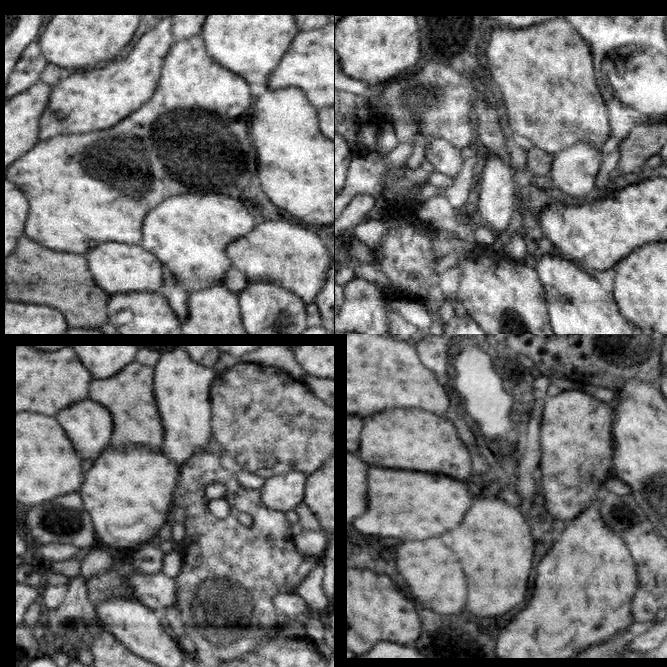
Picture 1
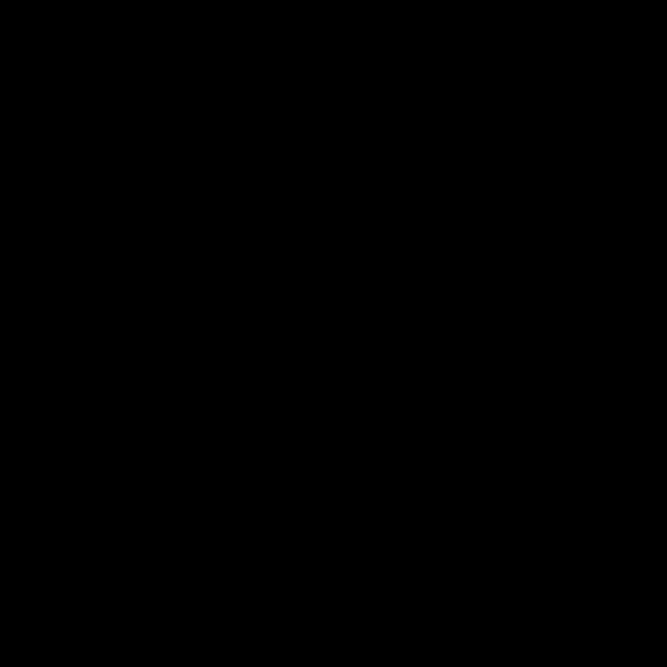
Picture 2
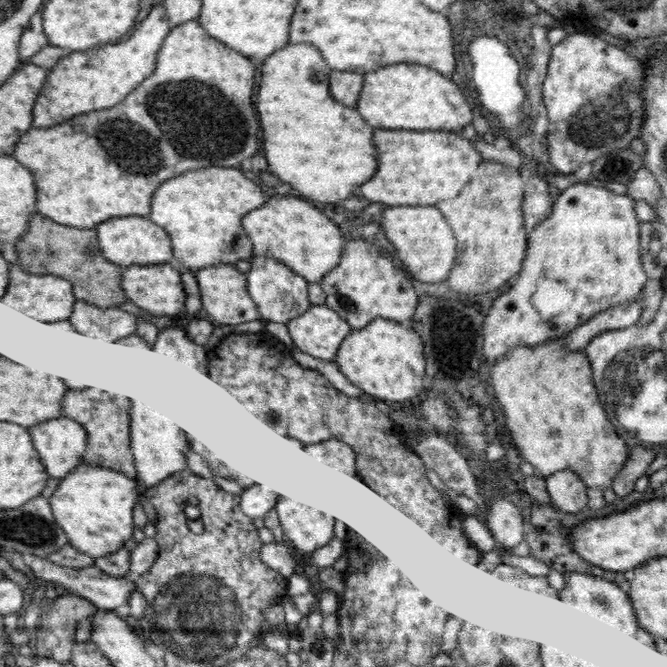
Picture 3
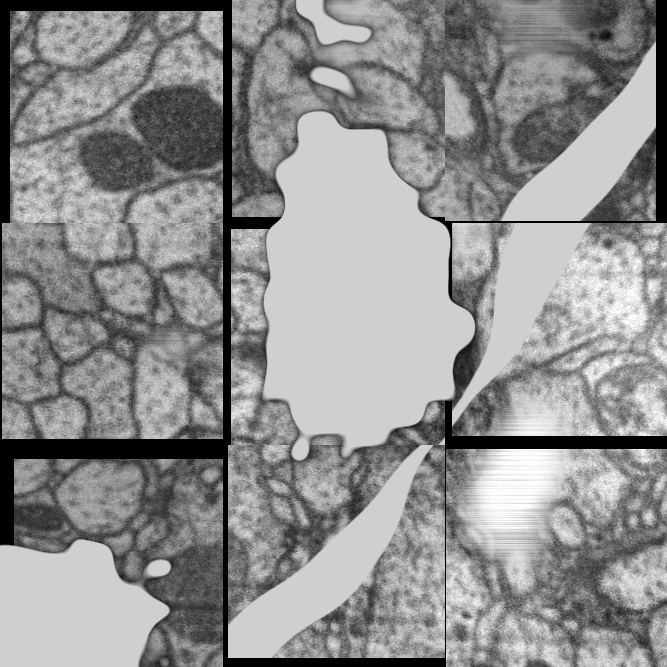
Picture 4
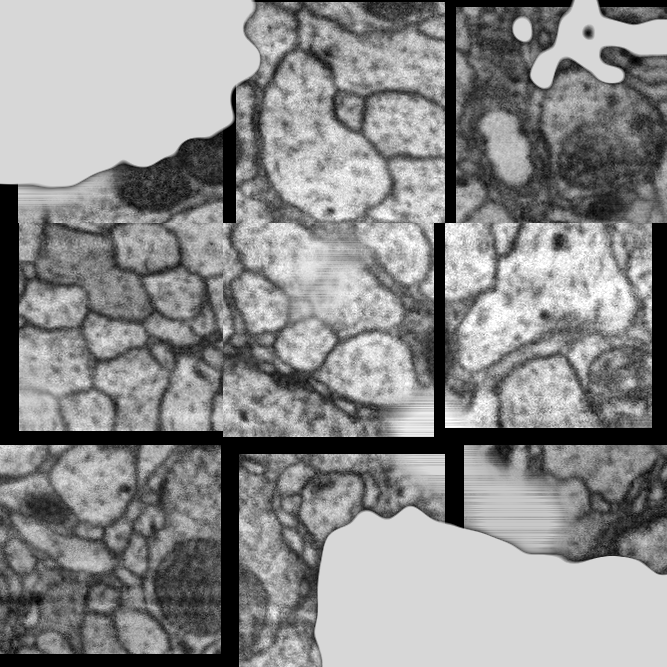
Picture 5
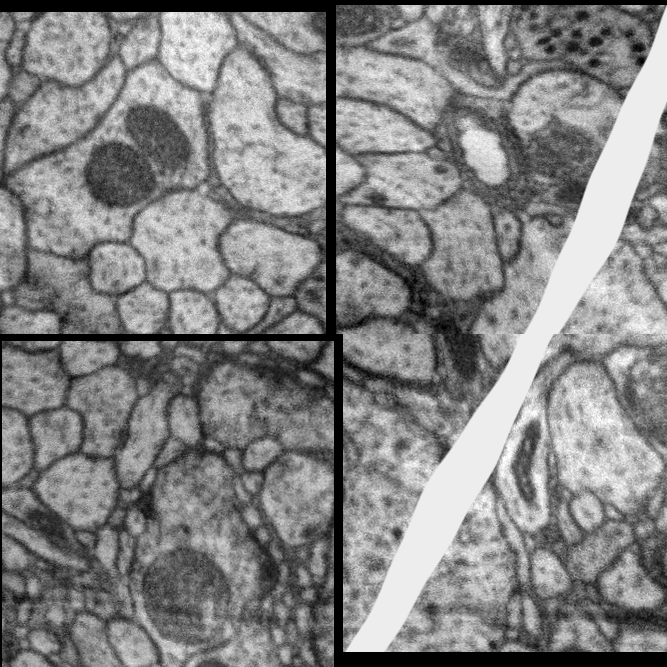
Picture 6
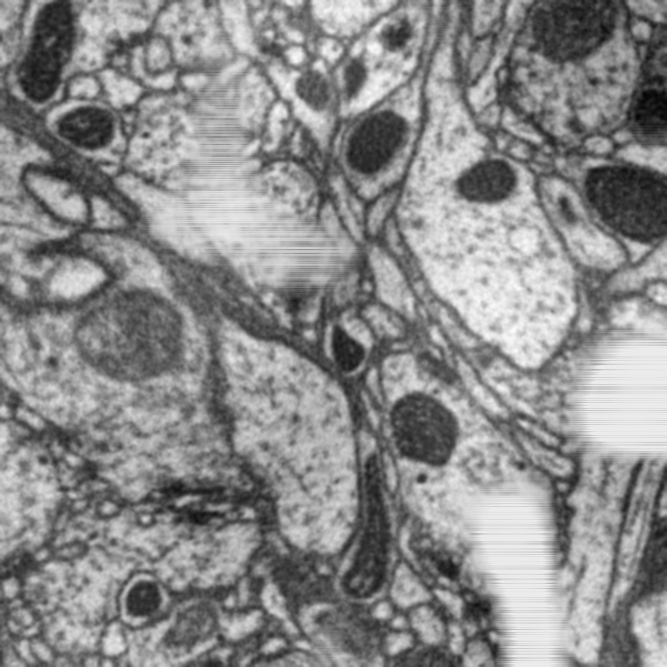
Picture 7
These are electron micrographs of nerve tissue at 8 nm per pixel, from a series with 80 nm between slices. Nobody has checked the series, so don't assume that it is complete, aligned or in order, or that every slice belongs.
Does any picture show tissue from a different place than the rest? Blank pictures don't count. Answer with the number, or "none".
7

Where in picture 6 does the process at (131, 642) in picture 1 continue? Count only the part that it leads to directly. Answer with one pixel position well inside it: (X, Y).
(136, 648)

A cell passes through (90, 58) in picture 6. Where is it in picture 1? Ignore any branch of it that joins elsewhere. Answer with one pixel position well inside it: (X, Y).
(99, 20)

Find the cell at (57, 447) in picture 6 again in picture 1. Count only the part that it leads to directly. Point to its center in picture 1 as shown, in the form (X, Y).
(88, 423)

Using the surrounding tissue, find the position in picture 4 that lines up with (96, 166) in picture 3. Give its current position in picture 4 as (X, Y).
(73, 175)

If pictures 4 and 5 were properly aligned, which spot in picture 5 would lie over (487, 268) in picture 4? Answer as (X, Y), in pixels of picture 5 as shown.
(487, 279)

